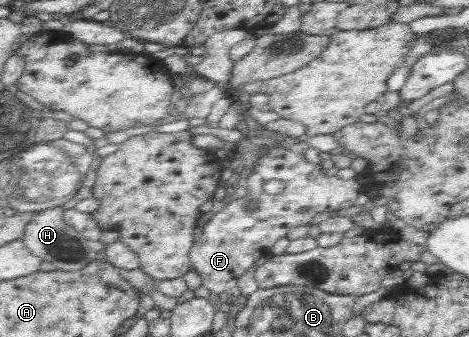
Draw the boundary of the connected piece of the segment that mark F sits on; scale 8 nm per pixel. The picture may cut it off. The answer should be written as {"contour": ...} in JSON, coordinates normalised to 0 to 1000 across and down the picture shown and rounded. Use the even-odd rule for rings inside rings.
{"contour":[[[580,439],[546,487],[529,528],[529,576],[495,605],[482,605],[473,629],[461,629],[452,647],[431,656],[431,694],[416,706],[403,742],[403,769],[431,828],[431,843],[461,872],[471,896],[499,902],[514,878],[507,831],[539,792],[542,777],[563,754],[576,754],[563,736],[580,736],[584,721],[608,703],[614,682],[657,668],[678,629],[708,629],[755,608],[772,552],[753,525],[699,519],[687,493],[670,493],[606,439]],[[576,534],[606,540],[608,558],[591,576],[574,579],[559,552]]]}

